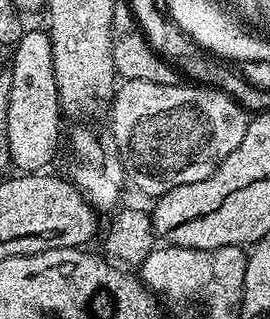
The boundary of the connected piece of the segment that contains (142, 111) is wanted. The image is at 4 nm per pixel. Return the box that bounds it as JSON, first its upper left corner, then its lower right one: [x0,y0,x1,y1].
[110,79,247,197]

